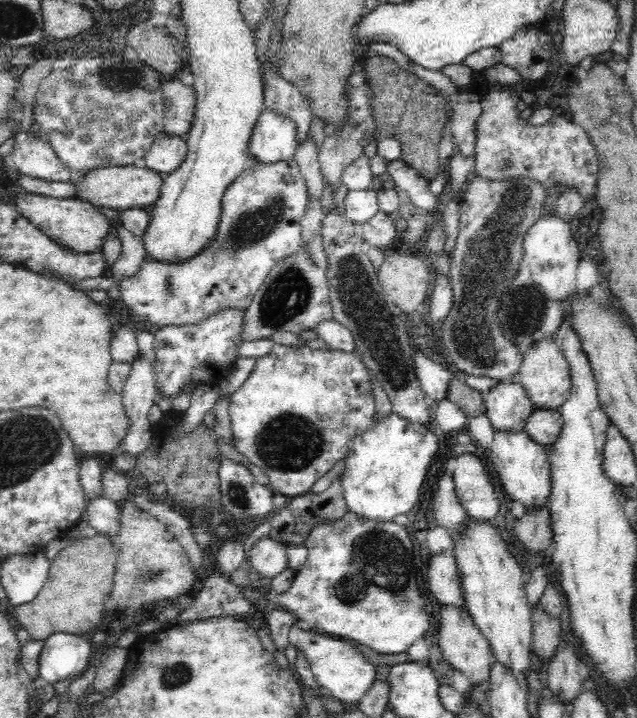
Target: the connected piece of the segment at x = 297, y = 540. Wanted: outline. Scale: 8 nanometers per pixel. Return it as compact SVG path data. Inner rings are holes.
M340 474L334 476L332 483L328 489L320 494L314 494L311 491L306 492L303 495L295 496L293 499L289 499L285 507L275 511L268 518L271 520L272 529L269 532L269 536L276 542L281 542L283 545L288 544L300 544L306 540L310 528L320 522L320 520L338 520L342 518L347 509L347 502L343 493L342 481L340 480Z

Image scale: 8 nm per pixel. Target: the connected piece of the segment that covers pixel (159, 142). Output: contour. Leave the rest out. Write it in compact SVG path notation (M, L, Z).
M160 133L152 142L144 158L146 166L157 173L172 172L186 156L186 141L184 137Z

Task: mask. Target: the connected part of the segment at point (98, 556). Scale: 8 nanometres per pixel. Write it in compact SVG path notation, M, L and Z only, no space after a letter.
M90 533L70 538L69 545L50 563L48 579L36 598L23 608L13 608L13 615L31 640L43 641L54 633L83 636L91 629L99 629L117 565L113 548L113 539L106 534Z

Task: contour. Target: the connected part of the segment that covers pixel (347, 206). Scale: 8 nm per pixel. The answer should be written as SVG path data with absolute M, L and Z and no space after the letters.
M376 187L348 191L343 204L344 215L360 227L379 211Z

